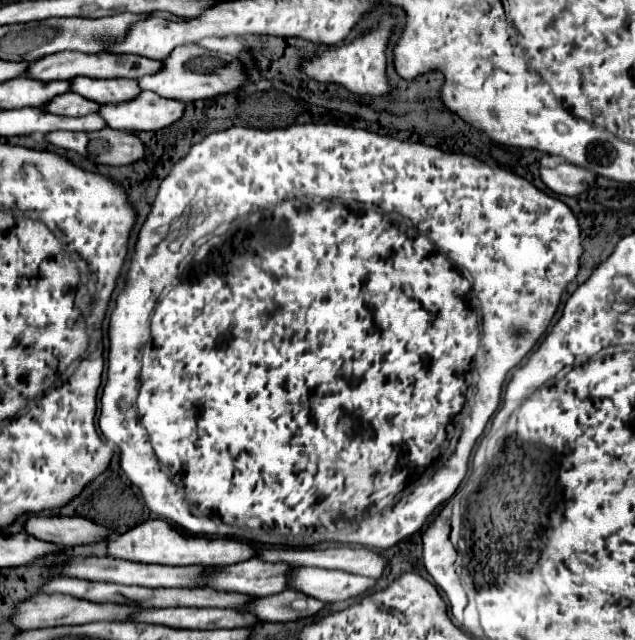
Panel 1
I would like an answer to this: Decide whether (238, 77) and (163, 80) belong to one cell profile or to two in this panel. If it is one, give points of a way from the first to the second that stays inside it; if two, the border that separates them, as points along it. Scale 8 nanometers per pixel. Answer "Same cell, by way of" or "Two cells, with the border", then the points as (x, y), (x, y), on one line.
Same cell, by way of (228, 86), (216, 82)

